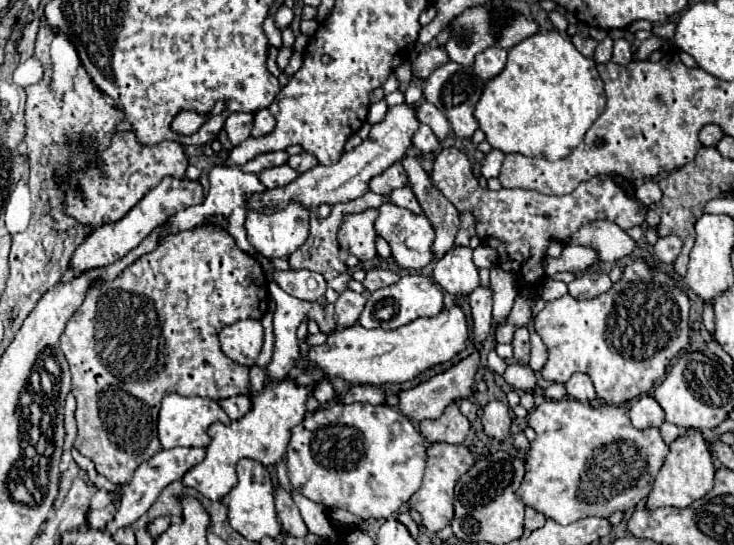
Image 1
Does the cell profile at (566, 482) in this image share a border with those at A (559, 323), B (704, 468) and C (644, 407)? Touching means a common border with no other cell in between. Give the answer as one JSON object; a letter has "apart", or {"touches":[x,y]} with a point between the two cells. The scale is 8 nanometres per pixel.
{"A":{"touches":[613,405]},"B":{"touches":[658,471]},"C":{"touches":[637,427]}}

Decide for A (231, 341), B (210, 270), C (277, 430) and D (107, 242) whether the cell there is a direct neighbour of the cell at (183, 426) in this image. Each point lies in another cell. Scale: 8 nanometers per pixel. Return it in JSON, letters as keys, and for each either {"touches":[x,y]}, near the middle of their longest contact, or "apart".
{"A":"apart","B":{"touches":[180,395]},"C":{"touches":[210,425]},"D":"apart"}

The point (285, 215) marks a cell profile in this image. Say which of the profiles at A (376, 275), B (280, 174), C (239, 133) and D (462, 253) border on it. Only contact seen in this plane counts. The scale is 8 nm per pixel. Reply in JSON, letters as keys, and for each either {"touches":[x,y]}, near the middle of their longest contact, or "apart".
{"A":"apart","B":"apart","C":"apart","D":"apart"}

